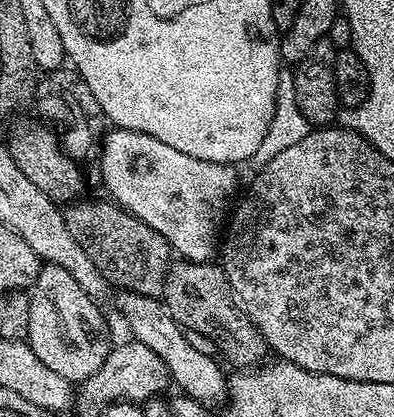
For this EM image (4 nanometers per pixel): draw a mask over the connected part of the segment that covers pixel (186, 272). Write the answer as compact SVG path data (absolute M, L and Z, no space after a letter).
M172 262L161 298L180 327L205 333L205 337L215 342L218 354L232 363L232 368L254 369L268 358L269 348L263 334L243 312L218 262Z

